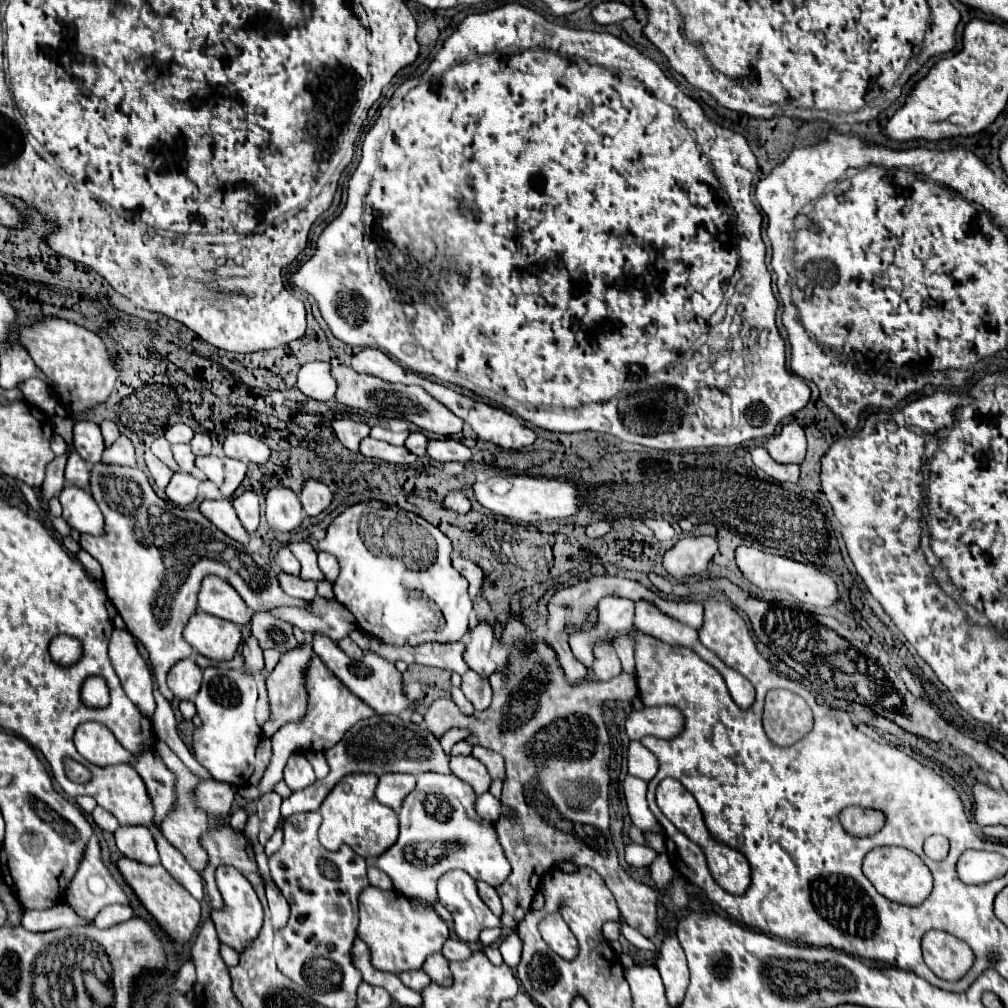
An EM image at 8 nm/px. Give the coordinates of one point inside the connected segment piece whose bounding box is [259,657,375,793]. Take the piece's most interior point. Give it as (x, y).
(332, 709)

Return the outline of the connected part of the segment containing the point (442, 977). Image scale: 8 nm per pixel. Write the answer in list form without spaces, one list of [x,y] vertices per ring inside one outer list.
[[[435,953],[435,955],[429,955],[427,961],[423,963],[423,969],[425,973],[431,977],[431,981],[439,983],[439,985],[445,985],[449,987],[453,983],[453,975],[449,971],[449,961],[441,955],[441,953]]]

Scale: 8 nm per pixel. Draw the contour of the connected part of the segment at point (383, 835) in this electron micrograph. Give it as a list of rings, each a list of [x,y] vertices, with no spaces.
[[[351,773],[345,775],[333,791],[325,797],[319,807],[323,823],[319,827],[319,841],[327,851],[337,851],[341,845],[349,845],[363,859],[379,857],[385,853],[399,835],[397,813],[375,799],[377,775],[373,773]]]

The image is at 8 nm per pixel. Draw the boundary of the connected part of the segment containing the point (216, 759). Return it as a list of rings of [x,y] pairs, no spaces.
[[[207,667],[203,671],[203,685],[195,697],[203,725],[193,733],[193,749],[197,749],[197,761],[215,781],[241,787],[253,773],[255,749],[261,739],[261,727],[255,725],[255,699],[257,687],[253,677],[223,667]]]

